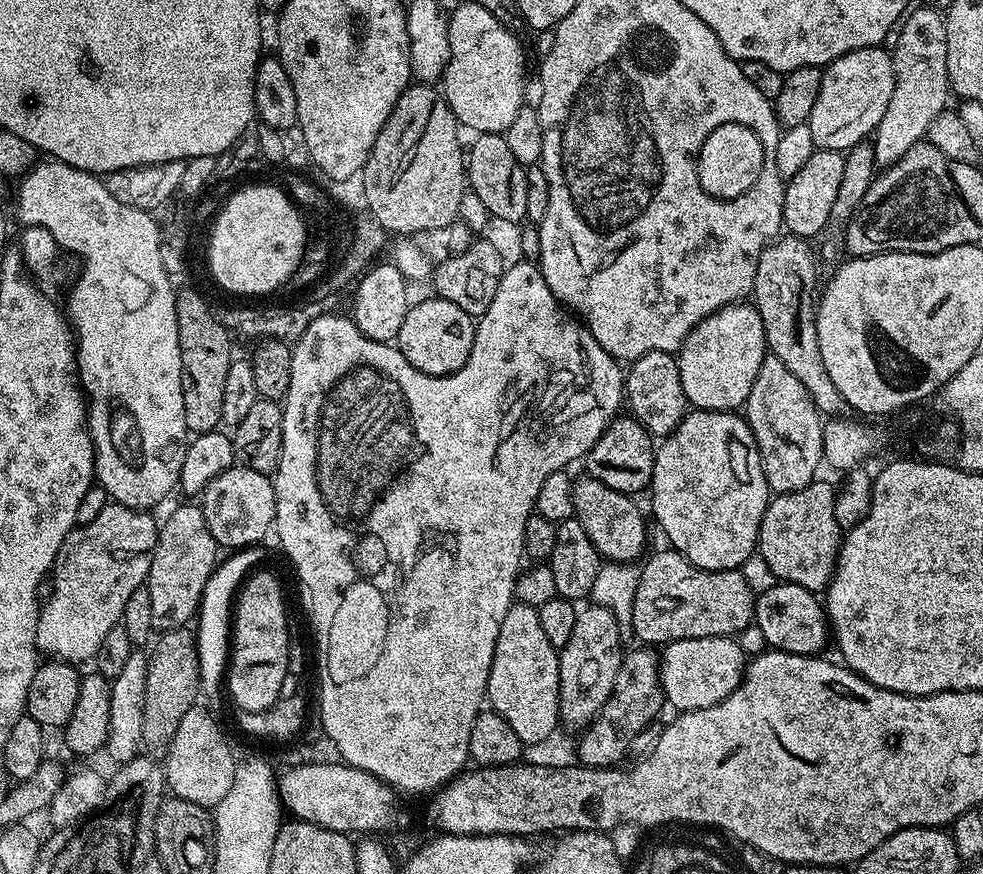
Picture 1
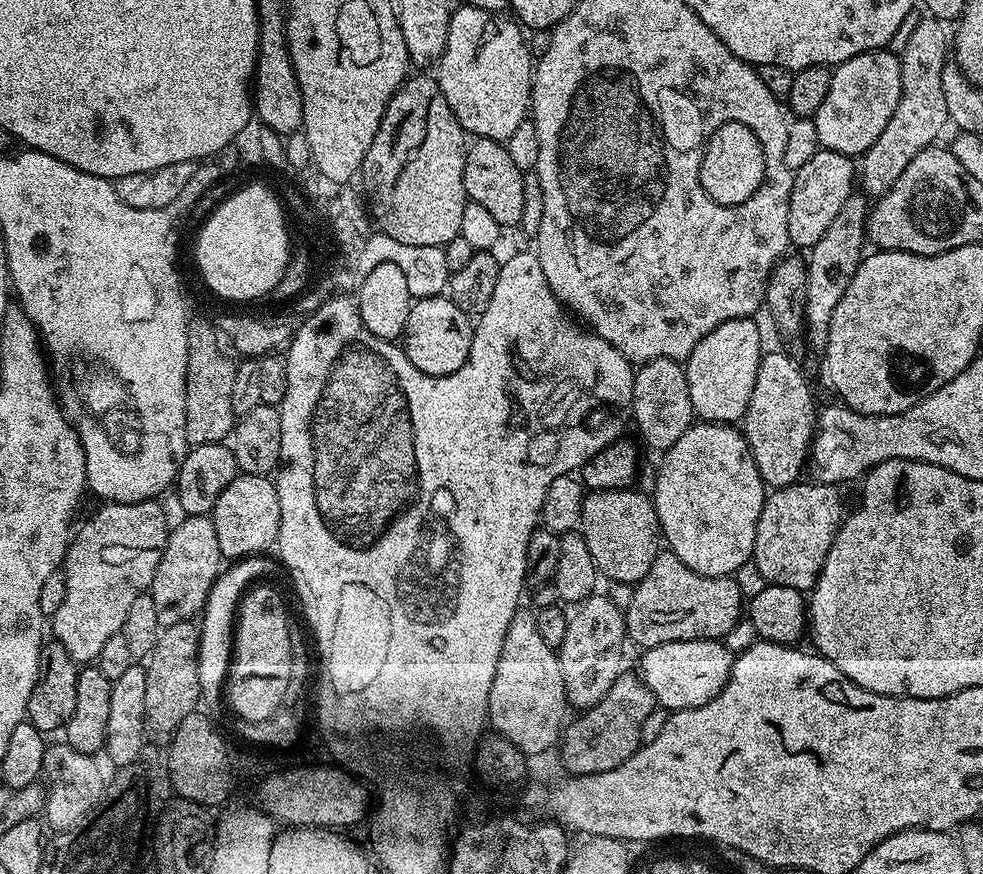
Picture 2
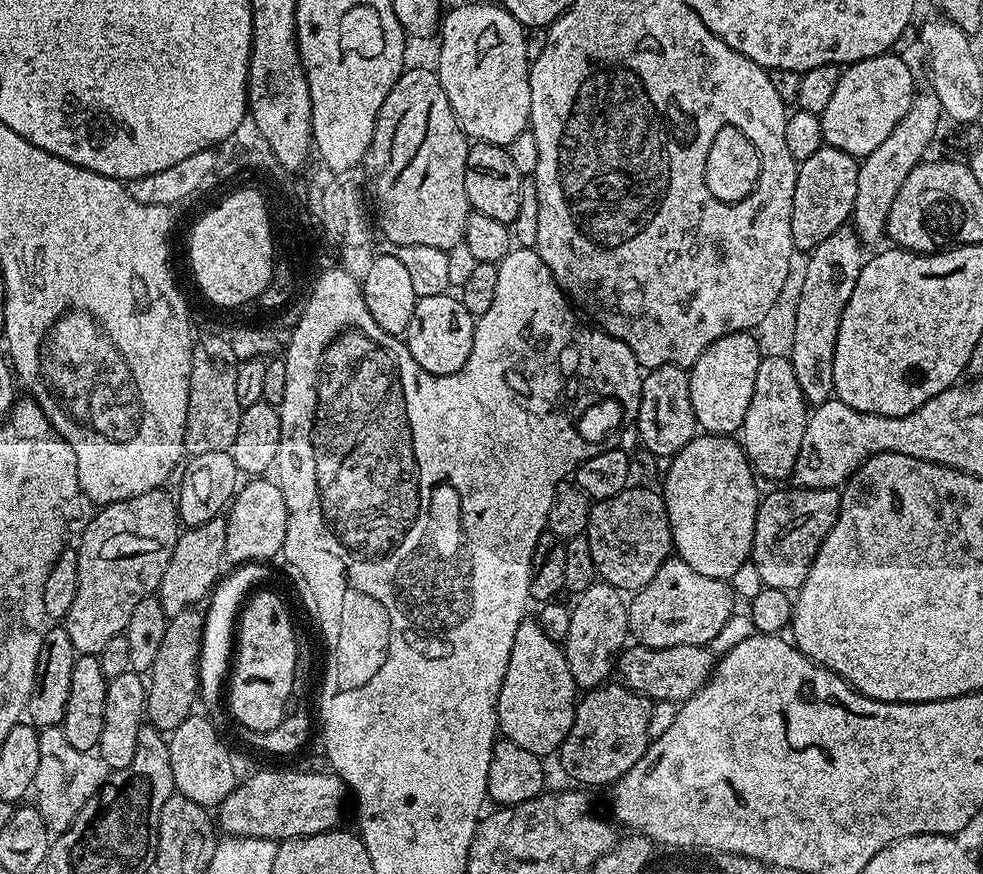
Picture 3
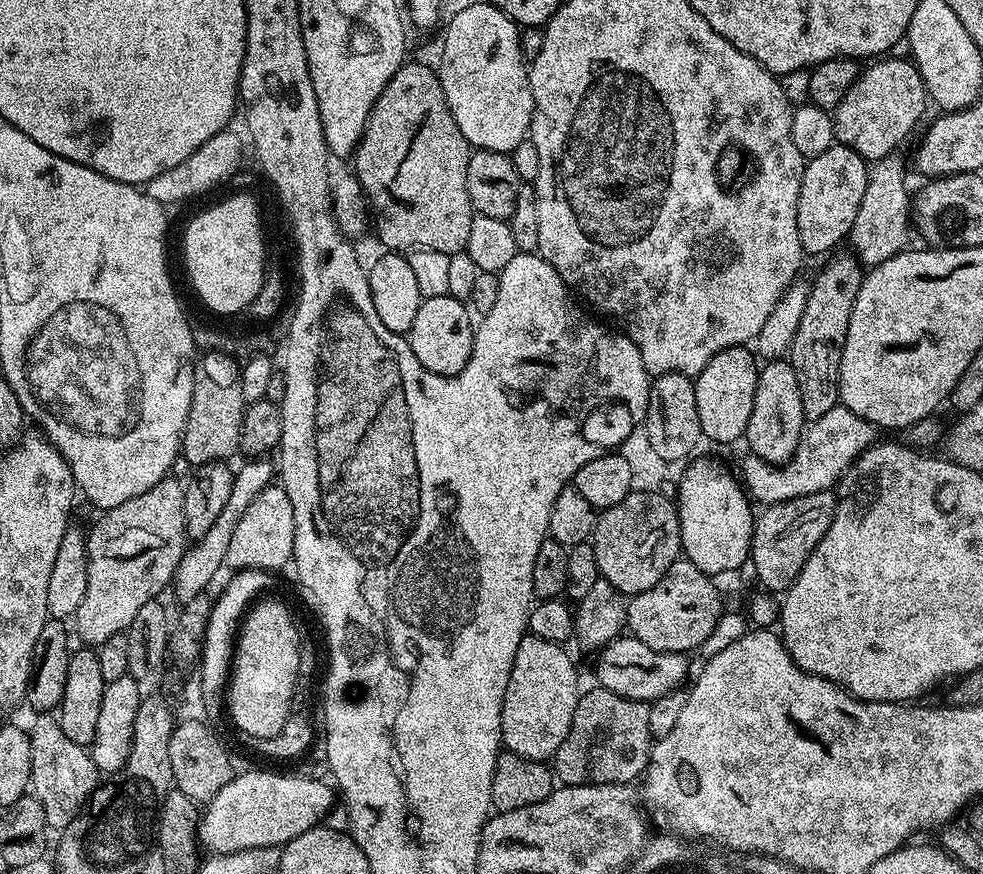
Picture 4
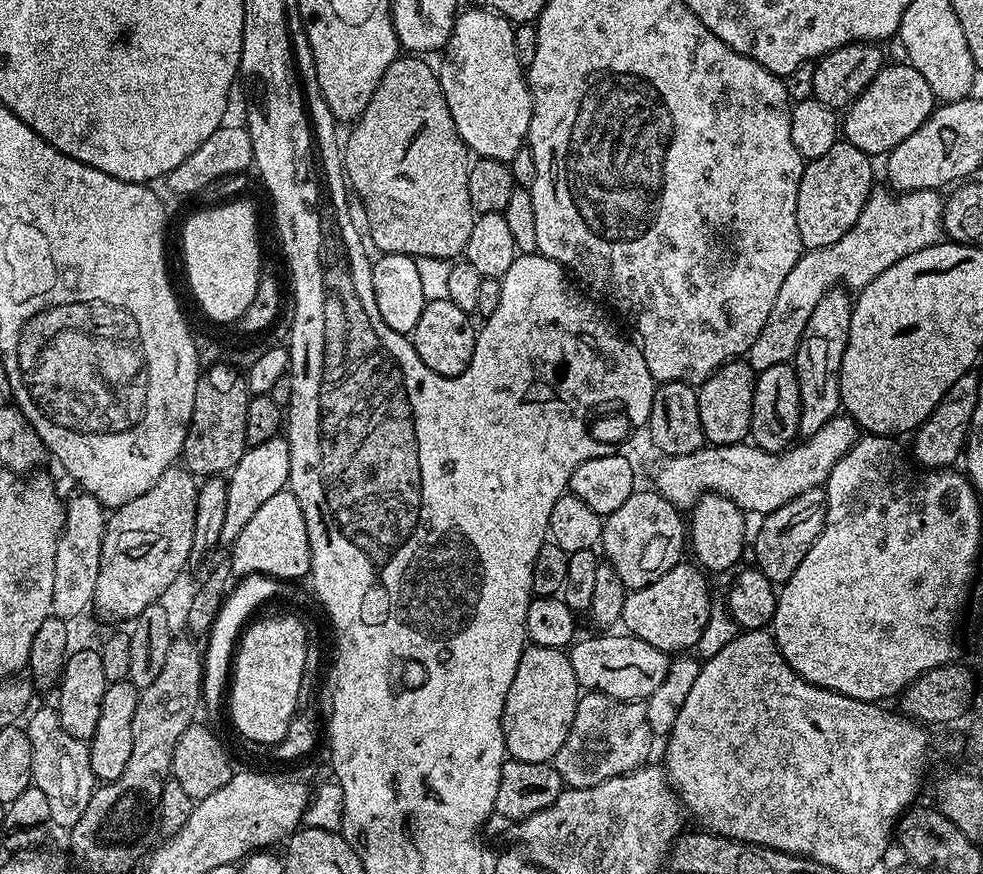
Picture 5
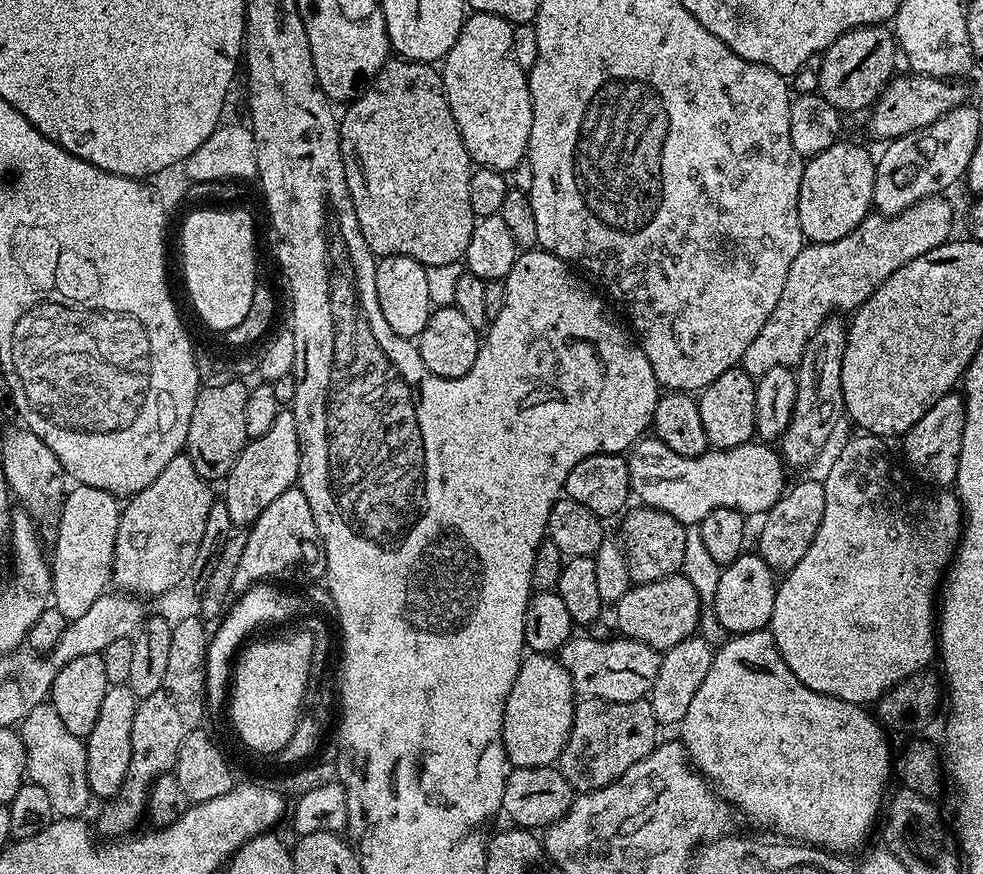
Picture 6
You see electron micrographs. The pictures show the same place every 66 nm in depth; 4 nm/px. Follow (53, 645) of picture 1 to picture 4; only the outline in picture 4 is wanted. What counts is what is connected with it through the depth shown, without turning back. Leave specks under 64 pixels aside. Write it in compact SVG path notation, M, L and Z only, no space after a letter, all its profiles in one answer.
M172 479L160 480L146 494L107 509L92 533L87 533L86 598L82 598L82 606L78 606L74 617L76 632L85 645L99 646L114 634L127 633L138 610L173 583L178 562L184 557L188 527L184 521L185 485Z

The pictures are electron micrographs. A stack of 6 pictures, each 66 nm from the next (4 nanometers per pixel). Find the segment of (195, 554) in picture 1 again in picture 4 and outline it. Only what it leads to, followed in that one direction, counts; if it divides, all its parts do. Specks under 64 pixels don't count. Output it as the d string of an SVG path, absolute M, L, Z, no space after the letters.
M256 458L251 462L244 462L248 464L242 465L240 469L238 467L235 469L230 502L226 502L222 514L218 514L214 526L210 526L210 530L206 530L206 534L202 534L200 540L189 543L185 547L184 557L178 562L178 570L174 577L177 601L189 600L199 592L205 591L209 587L208 583L219 574L220 568L225 567L226 550L230 547L234 526L238 526L238 518L242 518L242 514L246 514L246 506L250 506L250 502L254 502L254 498L258 498L261 490L273 483L274 464L273 461L272 464L270 461L271 459L268 458Z

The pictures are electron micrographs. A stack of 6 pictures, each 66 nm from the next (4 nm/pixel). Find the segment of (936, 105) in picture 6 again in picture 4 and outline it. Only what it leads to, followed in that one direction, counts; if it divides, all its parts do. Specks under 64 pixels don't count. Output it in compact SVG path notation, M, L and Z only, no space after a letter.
M880 58L869 63L872 65L857 75L850 90L846 90L832 112L835 143L853 148L868 162L890 155L903 142L904 136L911 134L912 127L924 116L924 107L930 104L924 80L911 59L888 59L892 58Z

